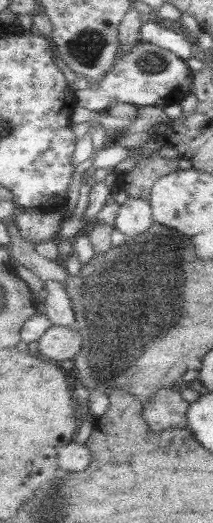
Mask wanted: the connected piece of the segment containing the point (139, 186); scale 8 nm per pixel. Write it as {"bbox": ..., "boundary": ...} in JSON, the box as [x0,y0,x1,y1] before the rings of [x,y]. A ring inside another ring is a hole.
{"bbox":[117,151,180,200],"boundary":[[[157,151],[130,174],[118,176],[117,185],[125,190],[130,198],[151,200],[156,183],[165,175],[179,171],[179,161],[180,158],[165,159]]]}

